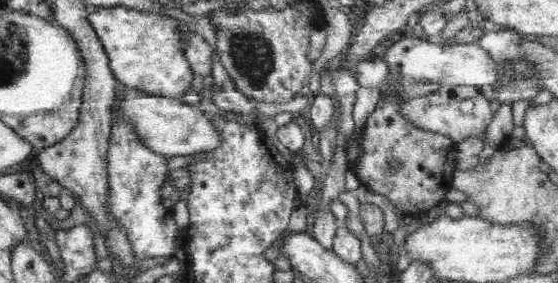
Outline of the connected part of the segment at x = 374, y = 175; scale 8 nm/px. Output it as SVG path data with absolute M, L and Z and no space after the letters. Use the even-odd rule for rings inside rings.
M379 101L363 125L363 155L355 174L360 184L375 194L384 195L403 215L419 217L441 203L453 188L457 144L442 133L413 125L401 114L404 101Z

